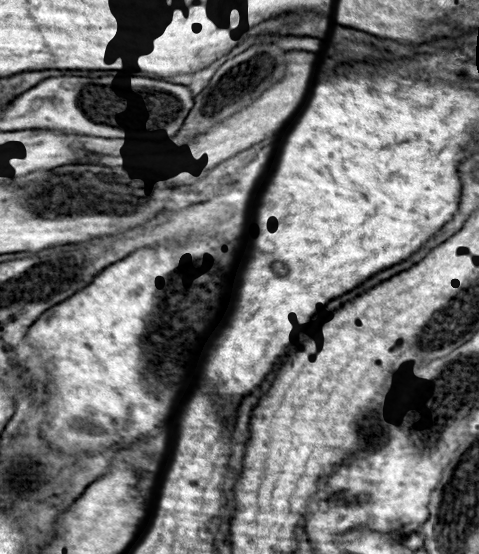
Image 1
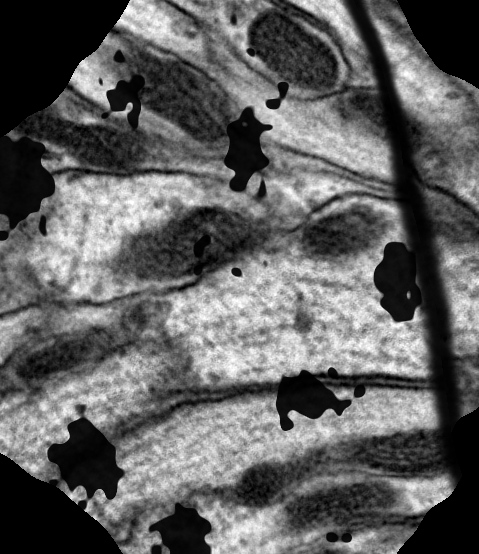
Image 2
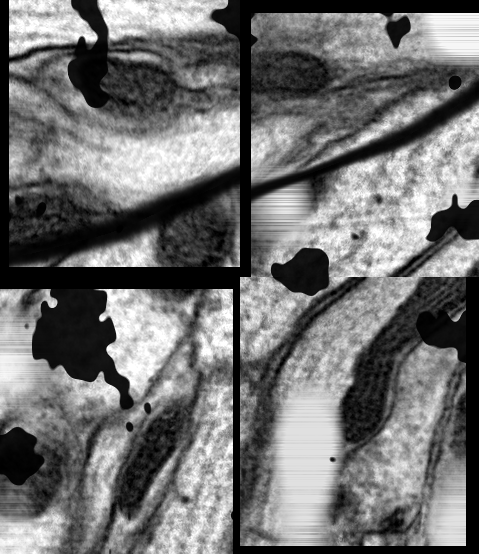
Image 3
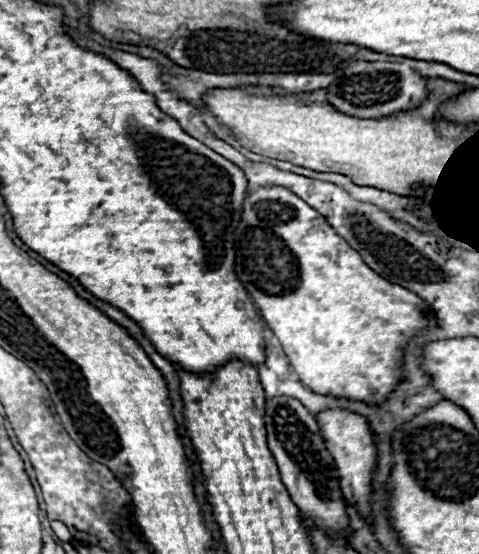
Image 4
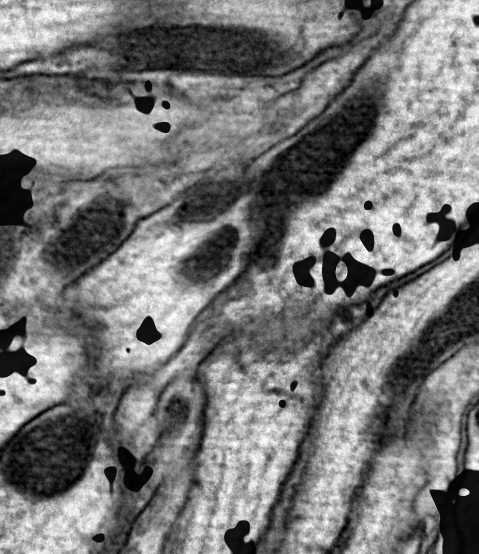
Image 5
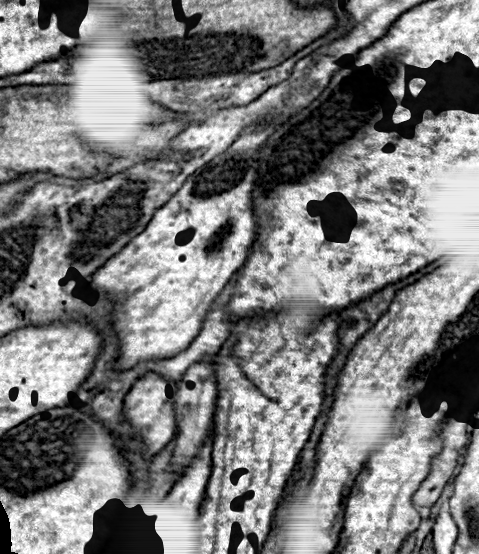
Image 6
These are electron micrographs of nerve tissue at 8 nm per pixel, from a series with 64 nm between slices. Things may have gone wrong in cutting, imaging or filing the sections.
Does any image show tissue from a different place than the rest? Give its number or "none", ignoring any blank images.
none

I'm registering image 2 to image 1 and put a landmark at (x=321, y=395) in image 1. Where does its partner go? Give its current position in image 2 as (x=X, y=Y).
(x=247, y=436)

